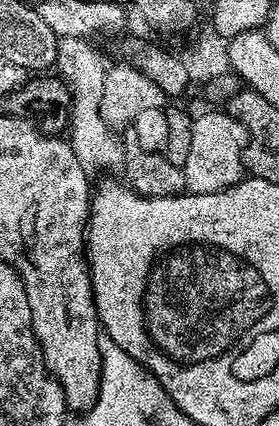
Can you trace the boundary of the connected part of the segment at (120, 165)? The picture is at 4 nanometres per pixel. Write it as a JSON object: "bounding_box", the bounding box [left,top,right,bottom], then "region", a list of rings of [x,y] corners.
{"bounding_box":[55,39,125,174],"region":[[[62,39],[57,46],[55,68],[60,79],[68,84],[71,97],[67,119],[68,132],[70,132],[67,132],[67,139],[69,145],[75,150],[75,158],[79,158],[79,162],[86,170],[98,168],[99,171],[105,172],[101,174],[120,173],[125,167],[125,144],[117,141],[118,135],[114,129],[107,126],[107,122],[103,122],[101,113],[107,63],[105,64],[104,58],[91,45],[92,43],[83,40]]]}

